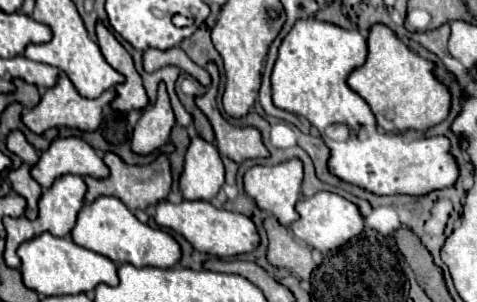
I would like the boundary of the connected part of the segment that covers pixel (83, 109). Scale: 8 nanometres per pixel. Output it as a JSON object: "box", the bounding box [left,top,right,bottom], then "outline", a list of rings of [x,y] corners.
{"box":[22,72,114,134],"outline":[[[60,72],[60,78],[56,82],[56,86],[48,88],[40,100],[40,104],[36,108],[32,108],[28,114],[22,116],[22,122],[34,132],[34,134],[42,134],[48,128],[56,128],[56,126],[68,126],[68,128],[78,128],[82,132],[94,132],[102,120],[102,110],[112,102],[114,92],[104,92],[100,98],[84,98],[76,92],[74,84],[70,82],[70,78]]]}

